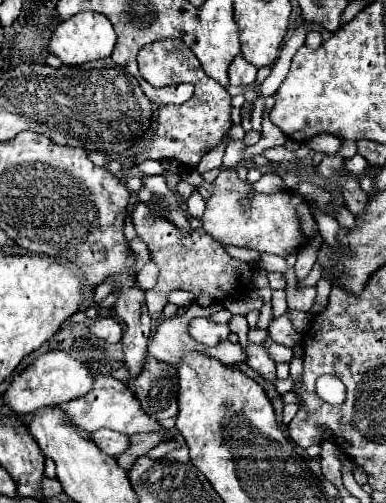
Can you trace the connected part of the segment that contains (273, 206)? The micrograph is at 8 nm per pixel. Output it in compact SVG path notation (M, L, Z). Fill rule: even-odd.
M234 169L221 170L211 186L213 192L205 202L205 212L199 220L201 228L223 246L241 246L285 258L287 254L305 246L305 242L317 234L317 222L311 216L305 198L293 190L283 190L277 194L257 194L253 192L251 182L239 180ZM245 196L251 196L249 208L241 206L241 200Z

